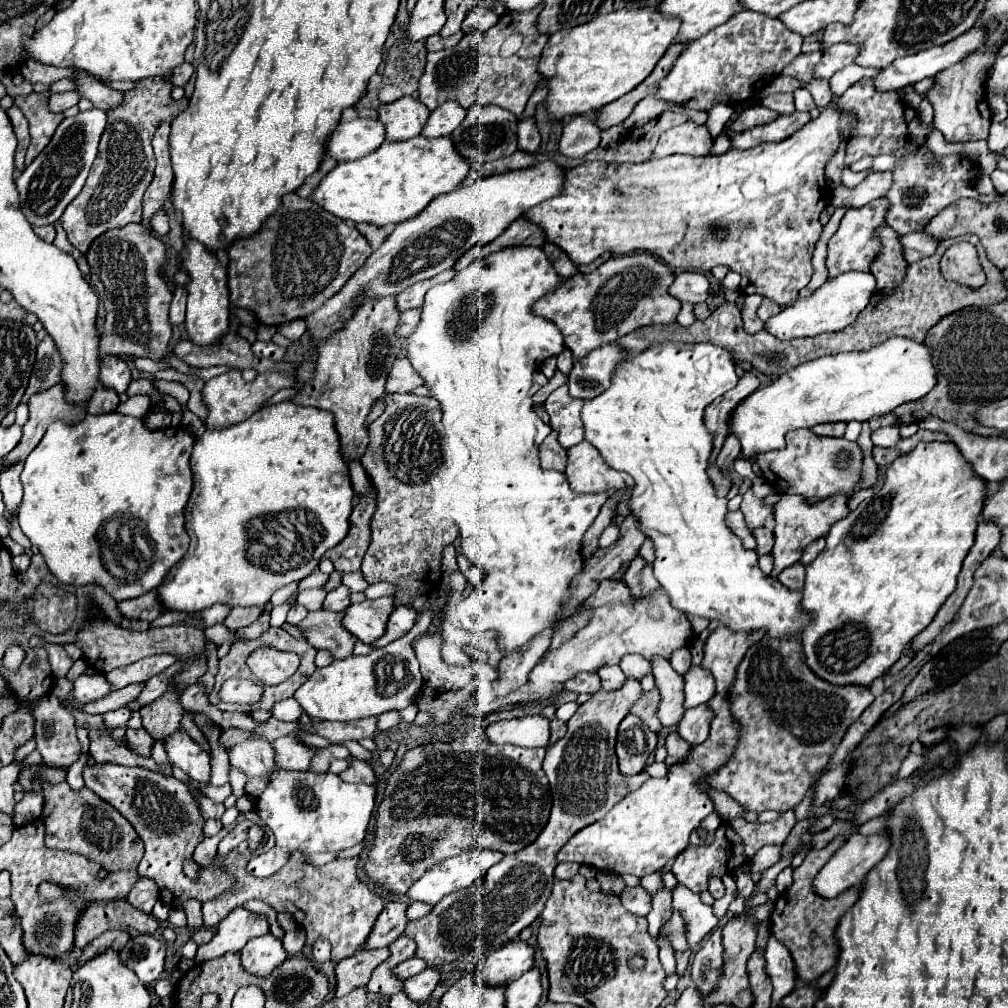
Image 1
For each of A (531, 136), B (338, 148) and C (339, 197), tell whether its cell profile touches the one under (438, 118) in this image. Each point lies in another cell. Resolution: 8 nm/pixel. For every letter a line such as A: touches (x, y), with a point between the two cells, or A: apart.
A: apart
B: apart
C: touches (434, 138)

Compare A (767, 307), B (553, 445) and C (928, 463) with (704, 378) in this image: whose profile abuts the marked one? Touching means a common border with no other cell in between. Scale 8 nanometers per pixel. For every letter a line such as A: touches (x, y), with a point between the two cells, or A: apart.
A: apart
B: apart
C: touches (804, 611)

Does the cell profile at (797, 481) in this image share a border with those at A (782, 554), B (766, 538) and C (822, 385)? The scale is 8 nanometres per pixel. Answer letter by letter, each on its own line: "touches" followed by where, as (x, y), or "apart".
A: touches (835, 494)
B: apart
C: touches (784, 440)

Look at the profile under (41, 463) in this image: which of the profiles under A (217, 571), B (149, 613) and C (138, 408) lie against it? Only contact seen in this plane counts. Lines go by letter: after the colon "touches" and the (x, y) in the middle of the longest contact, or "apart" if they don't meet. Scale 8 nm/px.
A: touches (190, 467)
B: touches (137, 596)
C: touches (128, 415)

